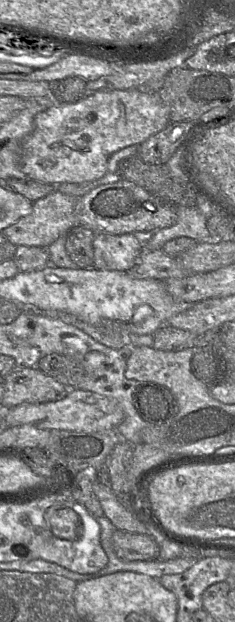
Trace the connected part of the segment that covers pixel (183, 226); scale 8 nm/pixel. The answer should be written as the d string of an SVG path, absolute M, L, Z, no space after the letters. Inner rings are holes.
M176 207L177 220L166 228L155 231L144 252L162 250L164 244L178 237L188 237L197 243L209 239L206 217L195 207Z

